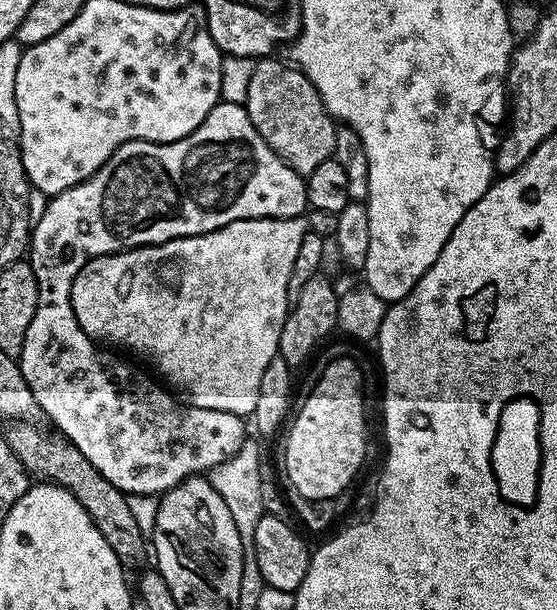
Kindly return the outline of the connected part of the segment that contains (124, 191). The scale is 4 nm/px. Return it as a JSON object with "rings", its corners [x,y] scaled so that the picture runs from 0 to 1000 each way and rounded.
{"rings":[[[400,166],[390,169],[386,179],[370,192],[370,198],[363,198],[363,205],[355,205],[355,211],[348,211],[348,218],[341,218],[332,228],[321,228],[311,234],[271,234],[269,231],[223,234],[160,293],[118,310],[110,320],[95,320],[88,325],[75,359],[54,379],[54,418],[57,411],[54,430],[61,441],[61,454],[68,461],[68,507],[61,513],[61,526],[54,526],[54,539],[47,539],[47,559],[39,566],[39,579],[32,590],[36,610],[39,618],[47,618],[47,631],[54,631],[54,644],[61,644],[66,669],[86,679],[88,690],[95,693],[92,698],[124,726],[131,726],[140,736],[140,743],[147,743],[147,749],[154,749],[154,756],[162,756],[162,762],[169,762],[169,769],[176,769],[176,775],[183,775],[183,782],[190,782],[190,789],[197,789],[197,795],[205,795],[228,813],[278,811],[285,815],[312,795],[325,792],[329,785],[379,774],[429,741],[442,718],[440,689],[420,677],[346,667],[336,659],[321,661],[314,654],[318,649],[307,639],[289,633],[278,620],[264,621],[255,610],[242,608],[226,590],[199,582],[199,579],[208,579],[174,567],[147,539],[147,533],[140,533],[140,520],[133,520],[129,505],[133,454],[140,454],[144,443],[163,425],[174,425],[185,418],[210,418],[215,411],[232,411],[235,405],[269,405],[275,398],[296,398],[307,392],[325,392],[343,385],[368,385],[384,375],[399,375],[399,369],[413,369],[413,362],[429,359],[535,359],[553,344],[553,303],[548,289],[521,277],[521,270],[506,266],[485,244],[485,238],[478,238],[478,231],[470,231],[463,211],[456,211],[456,205],[449,198],[443,174]]]}

